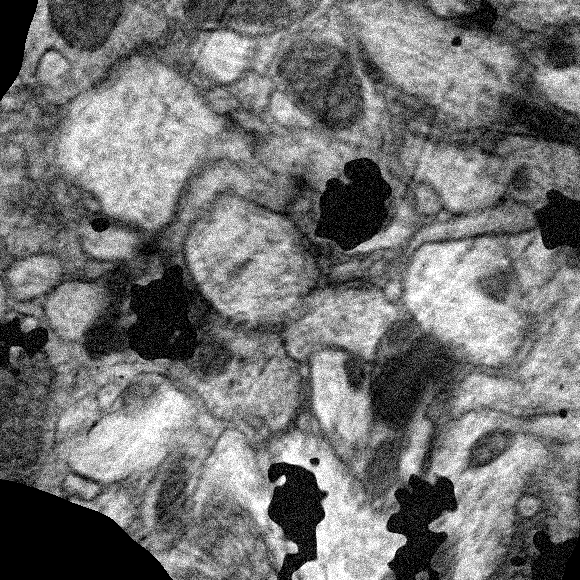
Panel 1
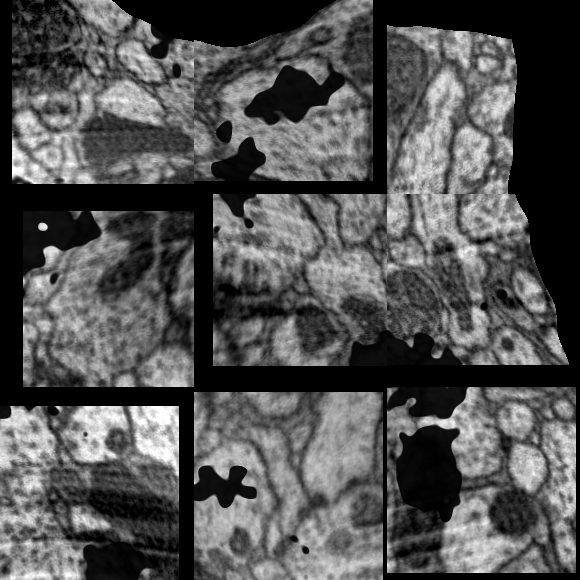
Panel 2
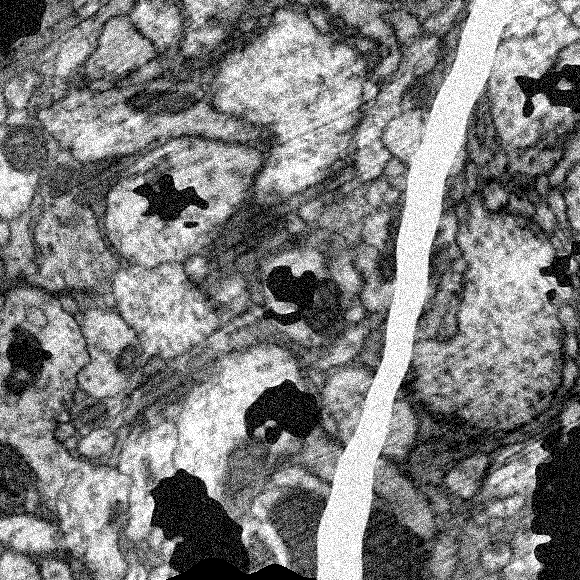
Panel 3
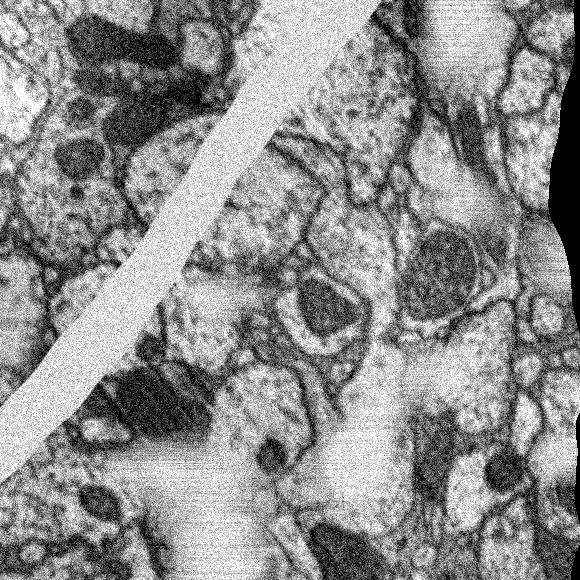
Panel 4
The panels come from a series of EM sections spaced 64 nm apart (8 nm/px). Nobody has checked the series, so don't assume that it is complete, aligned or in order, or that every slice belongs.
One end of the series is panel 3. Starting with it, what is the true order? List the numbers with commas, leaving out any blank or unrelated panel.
3, 1, 4, 2

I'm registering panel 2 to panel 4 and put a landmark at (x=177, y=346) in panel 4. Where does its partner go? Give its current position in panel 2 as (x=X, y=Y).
(x=140, y=442)

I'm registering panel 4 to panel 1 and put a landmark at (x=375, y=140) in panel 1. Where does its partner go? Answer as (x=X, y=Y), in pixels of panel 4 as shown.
(x=394, y=327)

